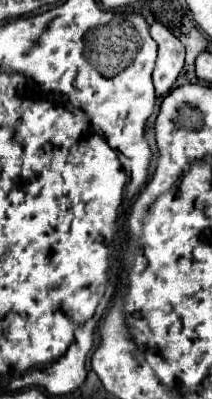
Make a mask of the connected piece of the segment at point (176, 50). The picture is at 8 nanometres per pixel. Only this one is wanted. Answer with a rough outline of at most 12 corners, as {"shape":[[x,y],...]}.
{"shape":[[159,22],[153,70],[155,94],[171,90],[183,68],[185,46]]}

